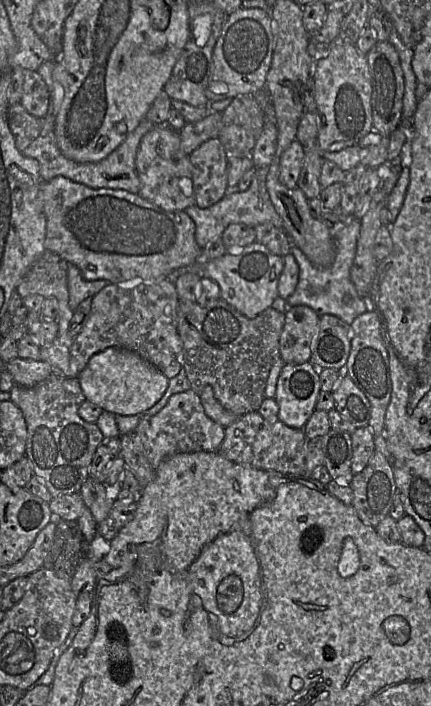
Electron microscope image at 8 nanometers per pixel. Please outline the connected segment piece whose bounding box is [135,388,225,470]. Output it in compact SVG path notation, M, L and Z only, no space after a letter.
M191 388L173 394L157 414L142 418L135 432L140 437L149 463L155 470L162 460L176 454L218 452L225 438L225 428L206 415L199 395Z

